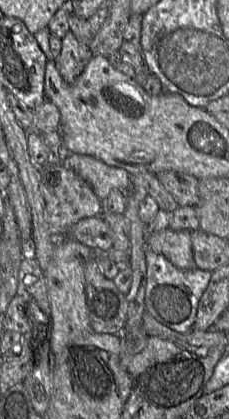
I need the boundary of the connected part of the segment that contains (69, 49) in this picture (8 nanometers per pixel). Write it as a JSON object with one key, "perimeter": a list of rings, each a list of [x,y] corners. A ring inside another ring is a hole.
{"perimeter":[[[72,32],[62,37],[60,53],[55,58],[56,67],[65,82],[71,84],[93,57],[89,46],[81,44]]]}

